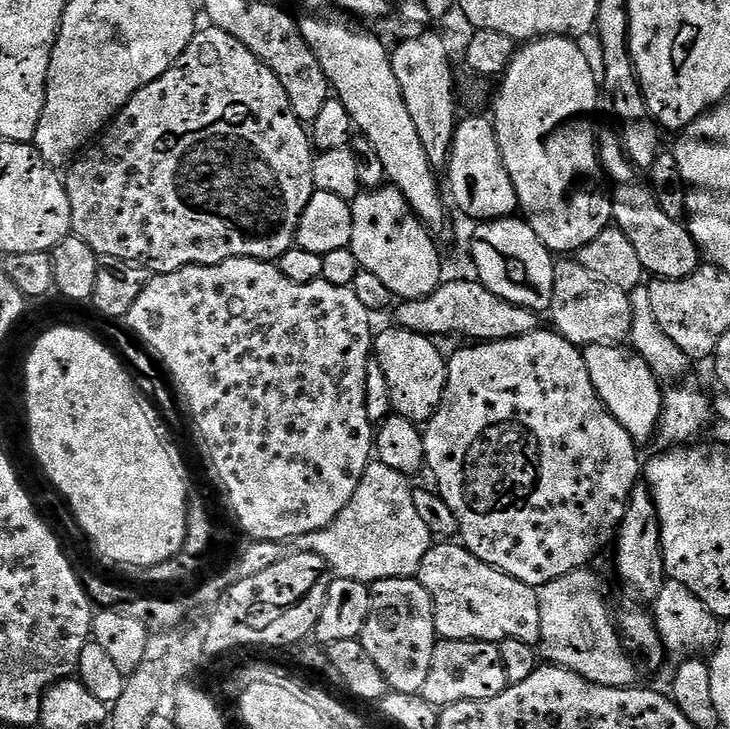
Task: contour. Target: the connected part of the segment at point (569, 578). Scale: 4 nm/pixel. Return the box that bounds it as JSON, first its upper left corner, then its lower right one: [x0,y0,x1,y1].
[536,567,637,688]

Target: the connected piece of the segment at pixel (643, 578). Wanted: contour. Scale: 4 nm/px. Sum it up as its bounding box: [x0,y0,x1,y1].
[616,486,665,606]

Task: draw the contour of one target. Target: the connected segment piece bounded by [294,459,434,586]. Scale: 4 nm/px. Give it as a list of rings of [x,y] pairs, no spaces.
[[[373,459],[343,510],[325,528],[297,536],[295,547],[302,552],[319,554],[342,580],[357,580],[371,586],[376,580],[415,577],[422,558],[426,558],[432,548],[434,537],[418,515],[418,506],[414,506],[412,497],[414,488],[408,484],[411,484],[409,477]]]

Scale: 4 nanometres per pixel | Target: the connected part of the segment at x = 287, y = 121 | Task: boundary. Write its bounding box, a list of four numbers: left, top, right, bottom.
[62,26,318,274]

